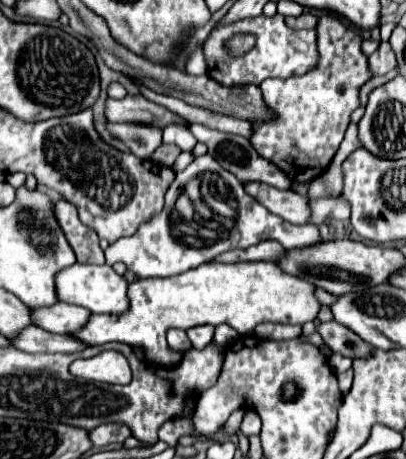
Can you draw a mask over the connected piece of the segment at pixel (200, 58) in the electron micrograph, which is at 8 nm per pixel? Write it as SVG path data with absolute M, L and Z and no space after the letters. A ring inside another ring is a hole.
M201 47L189 55L189 59L185 63L185 71L191 75L205 75L207 73L207 63L205 63L205 55L203 55Z

